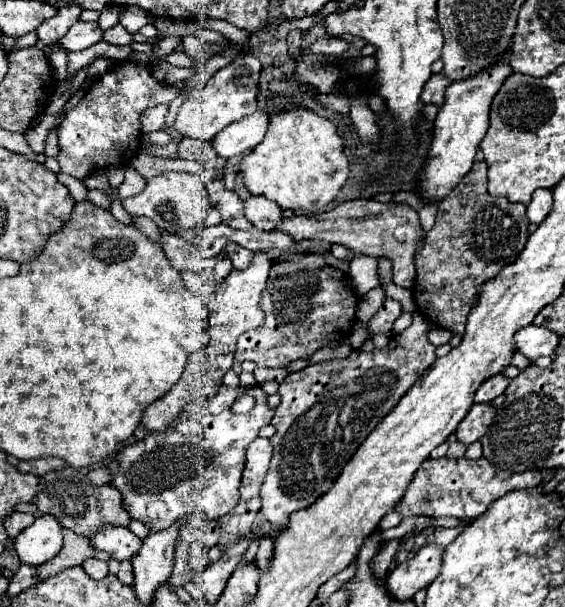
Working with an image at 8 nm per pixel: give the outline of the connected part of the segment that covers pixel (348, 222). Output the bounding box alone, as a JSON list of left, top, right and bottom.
[274,200,422,288]

